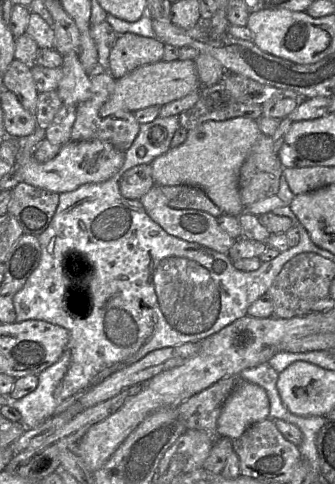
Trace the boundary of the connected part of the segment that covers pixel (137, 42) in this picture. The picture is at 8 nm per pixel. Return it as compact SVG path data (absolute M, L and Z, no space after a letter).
M126 33L118 36L108 59L107 71L115 79L121 79L135 69L162 61L164 44L156 37L143 37L133 33Z

